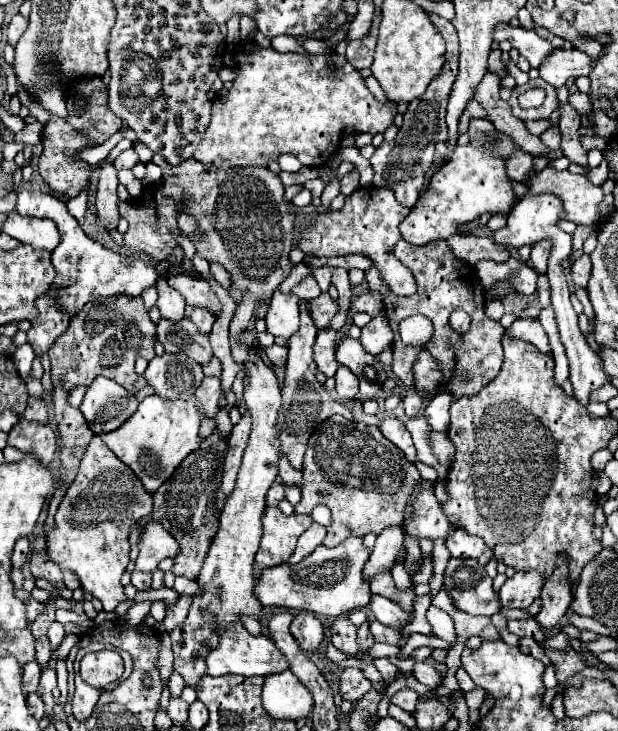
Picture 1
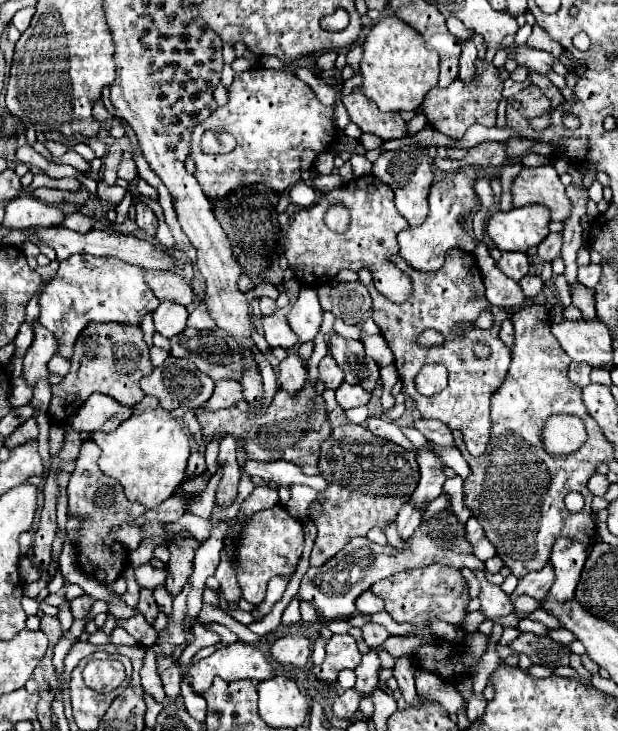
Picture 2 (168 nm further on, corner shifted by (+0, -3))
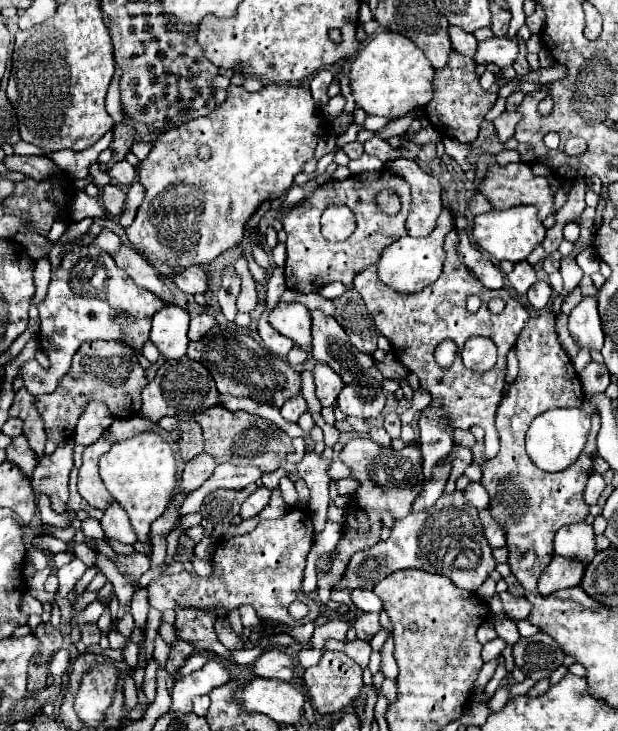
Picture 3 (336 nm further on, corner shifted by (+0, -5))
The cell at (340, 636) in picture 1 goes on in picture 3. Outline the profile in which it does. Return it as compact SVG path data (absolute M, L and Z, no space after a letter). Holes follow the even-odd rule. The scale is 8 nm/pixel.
M341 650L323 652L321 662L315 668L307 668L303 674L303 680L313 698L313 708L319 714L333 714L353 704L353 700L357 700L357 696L361 694L361 686L363 686L361 674L363 674L361 666L353 658L349 658L345 652Z

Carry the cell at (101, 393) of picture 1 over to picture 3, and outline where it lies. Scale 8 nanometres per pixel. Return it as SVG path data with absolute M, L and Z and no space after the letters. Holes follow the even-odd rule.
M89 402L85 412L81 414L81 418L77 422L73 440L77 444L89 446L89 444L93 444L93 442L97 442L101 438L103 430L109 428L113 420L115 420L115 416L109 412L109 408L105 408L105 404Z

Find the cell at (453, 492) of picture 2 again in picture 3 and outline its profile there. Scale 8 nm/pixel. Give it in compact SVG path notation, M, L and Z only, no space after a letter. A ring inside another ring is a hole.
M469 484L465 490L463 490L463 496L465 496L465 500L467 500L467 504L471 504L471 506L475 506L477 510L483 510L483 508L487 508L487 504L489 504L489 496L487 496L487 490L481 486L481 484Z

